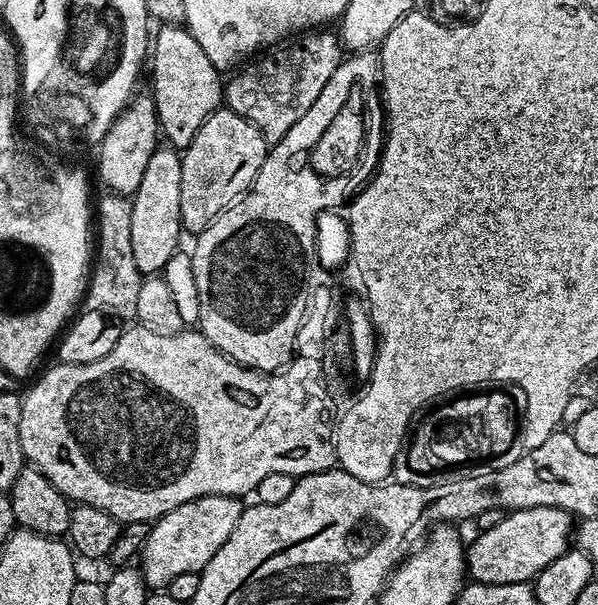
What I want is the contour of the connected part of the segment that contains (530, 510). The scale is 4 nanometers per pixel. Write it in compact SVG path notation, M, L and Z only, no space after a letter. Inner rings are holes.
M528 507L522 511L511 511L506 514L499 525L493 529L480 532L474 543L470 542L467 547L467 575L472 582L490 583L491 585L511 585L512 583L528 583L536 579L537 574L555 557L571 547L571 516L568 511L558 507Z

